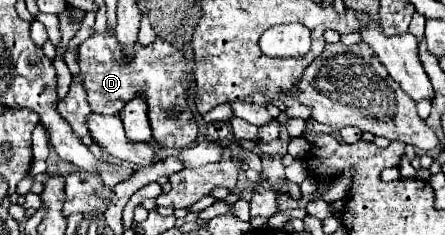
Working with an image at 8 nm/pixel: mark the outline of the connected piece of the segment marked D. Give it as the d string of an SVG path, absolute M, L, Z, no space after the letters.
M93 30L93 34L85 42L79 44L77 60L79 60L79 76L81 76L83 88L87 92L87 102L93 112L121 114L121 108L125 108L125 104L129 100L133 100L135 96L141 96L147 100L153 138L161 148L185 148L195 142L197 122L189 108L189 62L173 44L169 44L167 40L163 40L159 36L147 46L137 42L133 48L133 58L129 58L121 52L121 44L117 44L115 32L105 30L103 34L99 34Z

